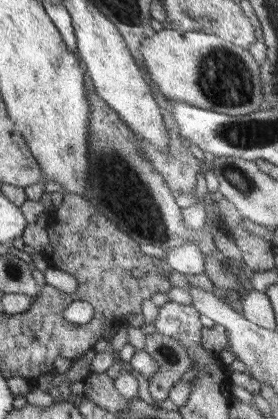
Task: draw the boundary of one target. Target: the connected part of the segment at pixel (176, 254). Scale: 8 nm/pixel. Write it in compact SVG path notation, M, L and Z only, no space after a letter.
M185 242L175 248L166 250L164 261L172 271L186 276L196 276L204 271L204 259L195 242Z

